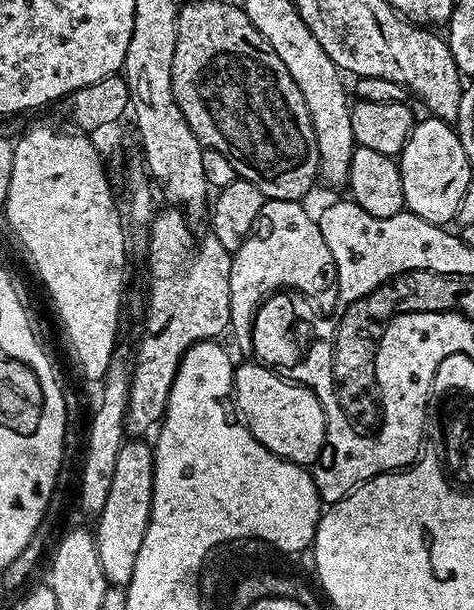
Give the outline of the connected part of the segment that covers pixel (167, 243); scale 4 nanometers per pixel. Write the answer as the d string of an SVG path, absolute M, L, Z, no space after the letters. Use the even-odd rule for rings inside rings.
M167 209L171 211L163 211L154 216L149 224L151 236L147 239L147 316L143 319L143 336L139 339L139 344L135 347L135 359L131 363L131 388L129 389L129 401L127 402L127 417L125 420L125 431L131 437L143 437L151 426L154 428L156 424L163 418L163 414L167 411L167 402L169 401L169 393L173 389L173 381L175 374L179 368L181 357L195 343L200 343L206 339L218 340L222 331L226 332L231 325L231 310L229 309L229 273L231 272L232 252L225 249L225 245L221 245L221 241L217 241L214 237L206 237L199 243L199 247L195 244L195 235L191 232L188 216L179 209Z

